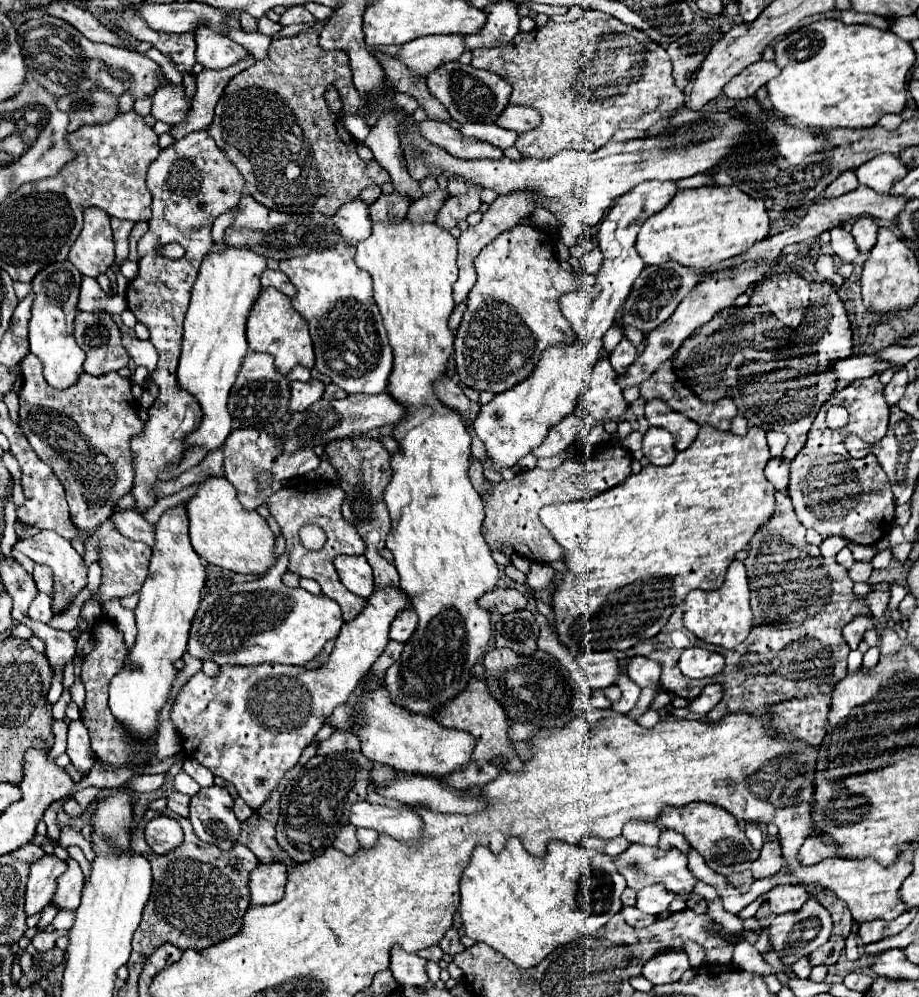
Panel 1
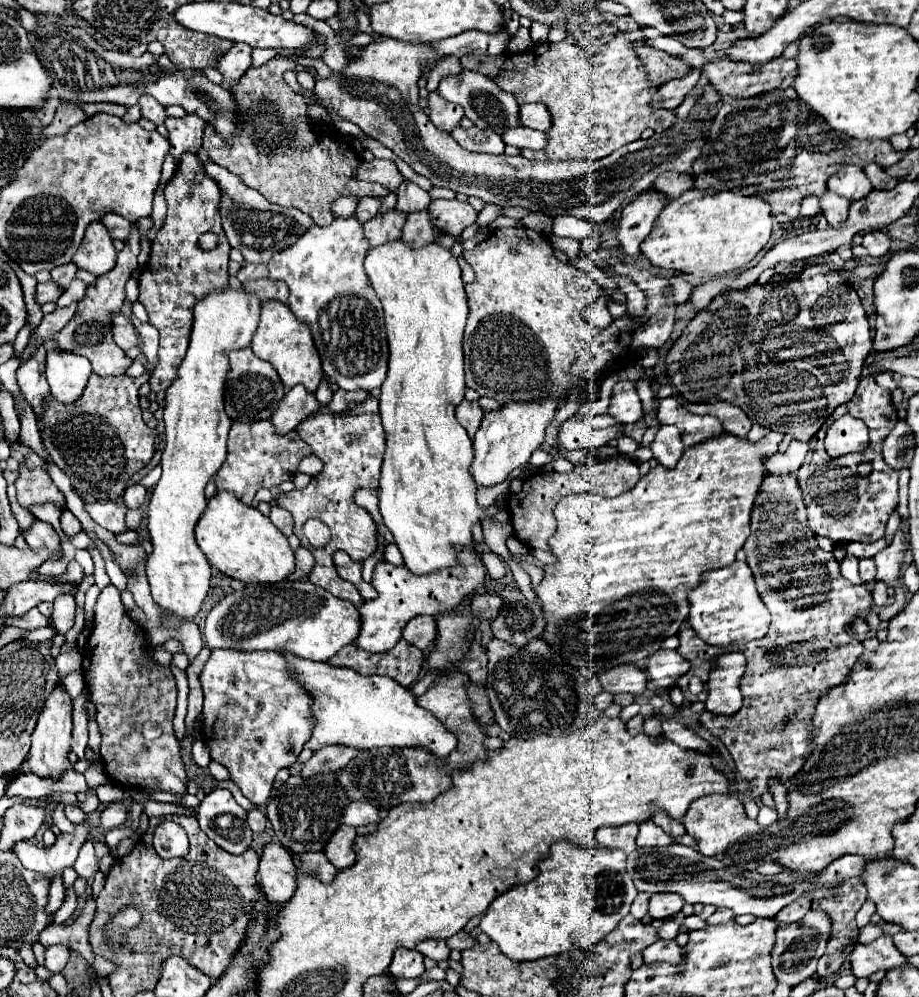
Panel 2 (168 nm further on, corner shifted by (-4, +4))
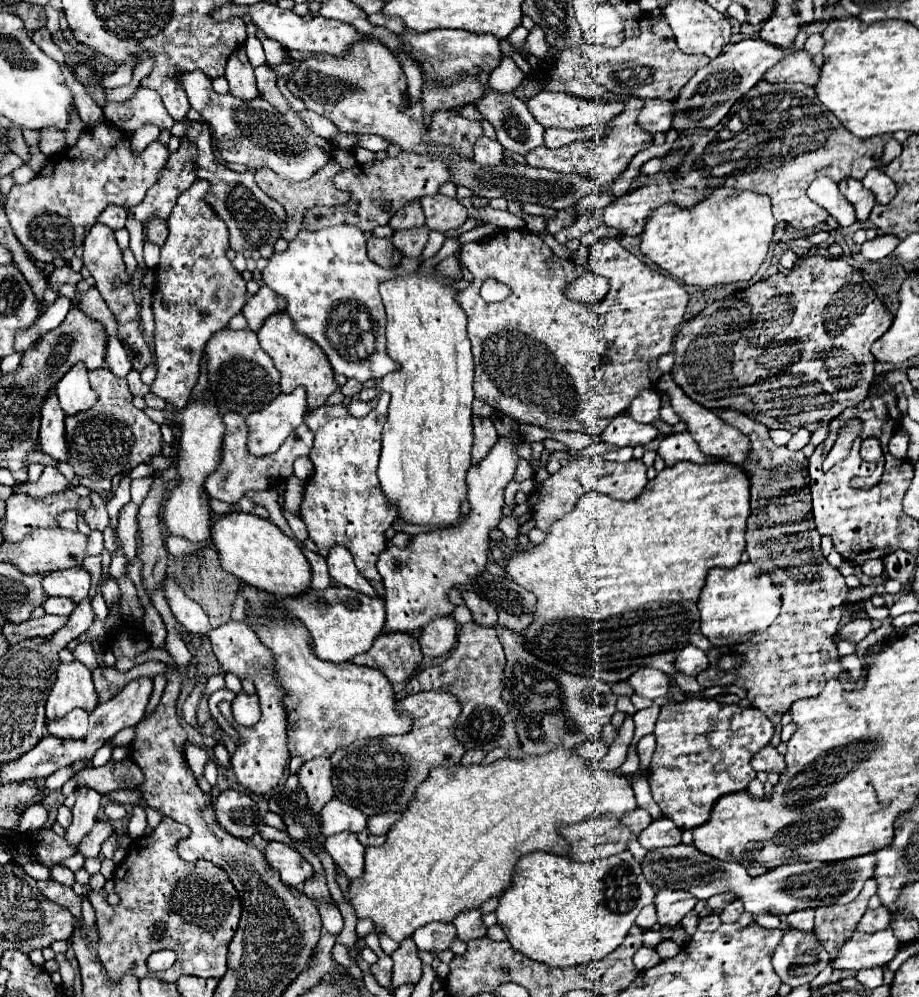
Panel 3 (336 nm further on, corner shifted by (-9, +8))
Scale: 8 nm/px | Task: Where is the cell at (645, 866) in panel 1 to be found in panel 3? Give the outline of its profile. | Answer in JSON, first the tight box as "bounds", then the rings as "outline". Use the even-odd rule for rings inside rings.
{"bounds":[641,845,875,915],"outline":[[[673,845],[663,847],[663,851],[649,851],[645,861],[641,863],[645,879],[657,887],[671,887],[683,889],[693,893],[697,899],[709,899],[717,893],[733,891],[737,899],[743,901],[745,911],[749,913],[771,913],[771,915],[789,915],[793,911],[809,909],[825,905],[827,899],[835,901],[851,889],[851,897],[855,899],[863,889],[865,881],[873,877],[875,871],[875,855],[861,855],[855,859],[843,859],[835,863],[809,863],[809,861],[791,861],[781,867],[775,867],[761,877],[749,877],[741,863],[733,861],[719,861],[701,851],[693,845]]]}

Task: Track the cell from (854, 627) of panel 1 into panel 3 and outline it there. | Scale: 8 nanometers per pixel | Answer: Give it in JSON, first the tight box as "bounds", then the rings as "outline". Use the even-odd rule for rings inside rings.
{"bounds":[837,619,871,643],"outline":[[[855,619],[847,625],[843,625],[837,635],[841,639],[847,639],[847,641],[853,641],[853,643],[859,643],[863,637],[867,637],[867,633],[871,631],[871,623],[865,621],[865,619]]]}

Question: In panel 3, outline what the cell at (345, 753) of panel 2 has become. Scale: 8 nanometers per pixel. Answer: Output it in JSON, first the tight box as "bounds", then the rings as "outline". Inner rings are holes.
{"bounds":[299,759,333,813],"outline":[[[313,759],[309,763],[305,763],[299,773],[299,783],[303,787],[303,791],[307,793],[307,805],[311,809],[311,813],[319,813],[325,803],[329,803],[333,799],[333,785],[331,781],[331,763],[329,759]]]}

